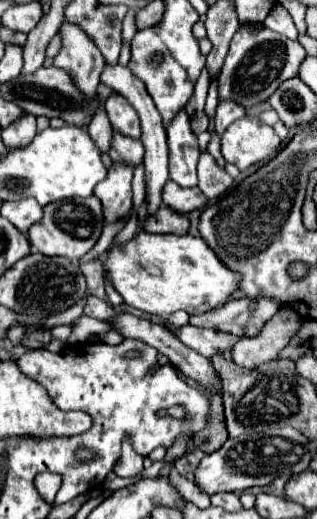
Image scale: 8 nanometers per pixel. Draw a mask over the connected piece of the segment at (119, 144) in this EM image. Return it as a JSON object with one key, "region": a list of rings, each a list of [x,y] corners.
{"region":[[[113,130],[109,156],[115,162],[129,162],[129,164],[137,166],[143,160],[143,144],[141,144],[141,140],[127,138],[127,136],[119,134],[117,130]]]}

